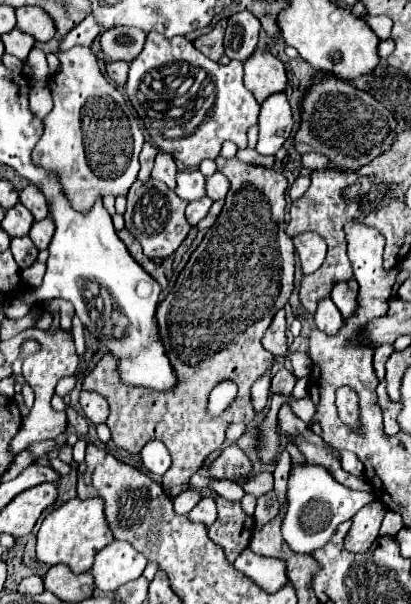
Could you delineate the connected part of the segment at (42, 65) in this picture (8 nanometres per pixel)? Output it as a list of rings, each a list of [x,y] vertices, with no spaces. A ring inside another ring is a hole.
[[[32,51],[30,57],[28,57],[28,63],[30,63],[33,72],[32,78],[35,81],[48,81],[51,75],[47,59],[44,59],[44,53]]]

